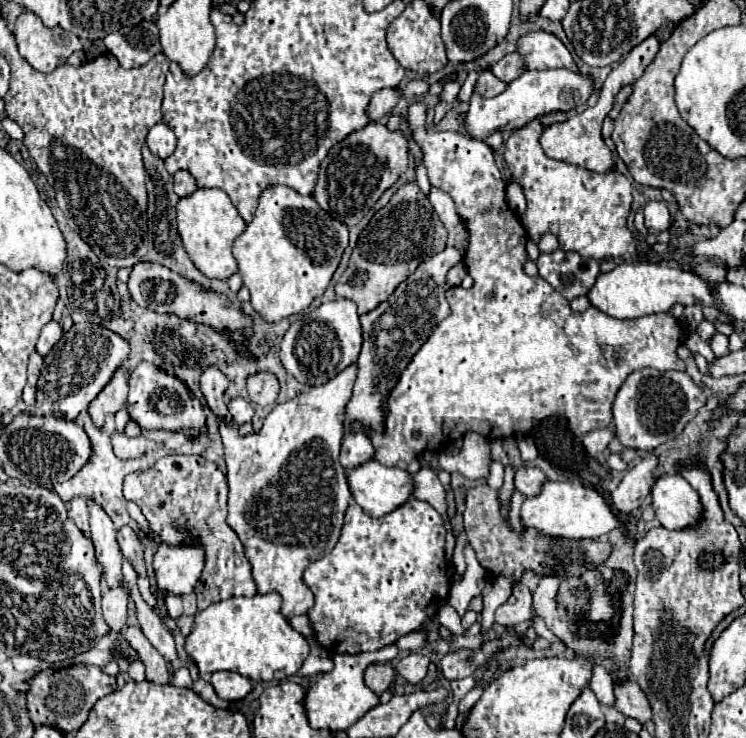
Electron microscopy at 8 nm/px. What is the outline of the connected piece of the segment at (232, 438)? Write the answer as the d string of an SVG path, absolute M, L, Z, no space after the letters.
M352 363L350 367L346 367L342 373L338 373L334 379L330 379L328 383L320 385L320 387L312 387L308 393L304 393L302 397L296 397L292 401L286 401L282 405L276 405L272 409L272 413L266 417L264 425L260 431L256 431L254 435L250 437L244 437L238 433L238 429L234 427L232 421L224 419L224 417L218 417L218 429L220 429L220 435L222 435L222 441L224 441L224 457L226 457L226 477L228 477L228 489L230 489L230 497L228 497L228 525L236 531L236 535L240 537L242 545L244 545L244 555L246 559L250 561L252 565L252 579L256 583L256 589L258 593L280 593L282 595L282 615L286 619L294 617L294 615L306 615L308 609L314 605L314 595L312 591L302 583L302 573L304 569L318 561L324 551L326 551L326 545L328 541L332 539L332 533L338 531L340 535L340 529L344 525L344 511L352 499L352 493L350 493L350 487L348 487L348 479L346 479L346 473L344 473L344 467L340 465L338 461L338 455L340 455L340 445L342 445L342 439L344 439L344 415L346 415L346 403L350 401L350 395L352 395L352 389L354 389L354 379L356 379L356 373L358 373L358 365Z

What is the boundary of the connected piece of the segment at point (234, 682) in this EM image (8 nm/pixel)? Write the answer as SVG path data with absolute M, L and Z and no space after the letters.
M216 671L216 673L212 673L210 683L212 683L216 695L226 701L244 699L252 689L250 679L242 677L240 673L234 673L234 671Z

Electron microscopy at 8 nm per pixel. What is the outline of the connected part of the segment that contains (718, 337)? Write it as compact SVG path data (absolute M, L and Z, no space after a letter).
M714 333L714 337L710 339L710 347L712 347L712 351L714 351L716 357L730 355L730 349L728 349L728 337L722 335L722 333Z

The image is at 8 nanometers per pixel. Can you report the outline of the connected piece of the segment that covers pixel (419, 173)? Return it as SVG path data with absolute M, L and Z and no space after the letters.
M420 161L420 165L416 167L416 183L418 183L418 187L428 195L428 191L430 191L430 181L428 181L426 167L424 167L424 163L422 163L422 161Z

